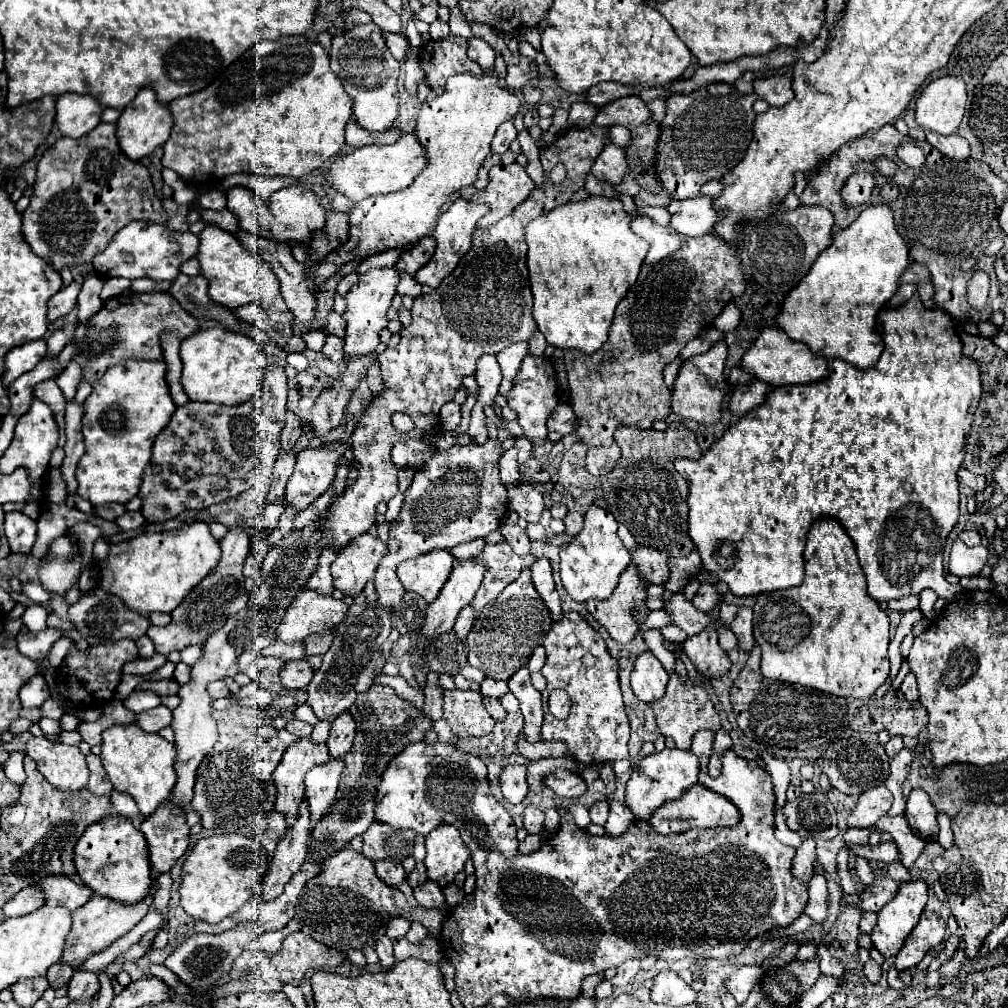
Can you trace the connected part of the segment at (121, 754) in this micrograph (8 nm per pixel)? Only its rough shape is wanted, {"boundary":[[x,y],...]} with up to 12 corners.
{"boundary":[[118,724],[102,764],[142,816],[176,784],[172,742]]}

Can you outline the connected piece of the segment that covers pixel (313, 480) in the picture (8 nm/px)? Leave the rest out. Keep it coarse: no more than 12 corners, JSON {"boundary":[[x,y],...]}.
{"boundary":[[346,444],[296,456],[284,500],[296,512],[322,496]]}

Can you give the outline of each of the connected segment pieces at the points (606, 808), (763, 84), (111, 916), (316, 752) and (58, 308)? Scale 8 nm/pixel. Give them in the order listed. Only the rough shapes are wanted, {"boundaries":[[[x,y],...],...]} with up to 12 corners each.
{"boundaries":[[[608,800],[590,808],[594,824],[604,826],[610,814]],[[788,74],[754,80],[754,92],[770,106],[794,98]],[[102,896],[72,912],[62,962],[78,968],[130,932],[152,896],[122,906]],[[292,742],[272,778],[274,810],[292,826],[302,778],[330,758],[324,742]],[[72,282],[48,302],[48,320],[54,322],[76,308],[80,284]]]}

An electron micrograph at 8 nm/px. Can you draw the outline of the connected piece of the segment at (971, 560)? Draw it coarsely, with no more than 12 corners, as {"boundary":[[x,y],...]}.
{"boundary":[[954,540],[948,570],[978,576],[988,562],[986,546]]}

